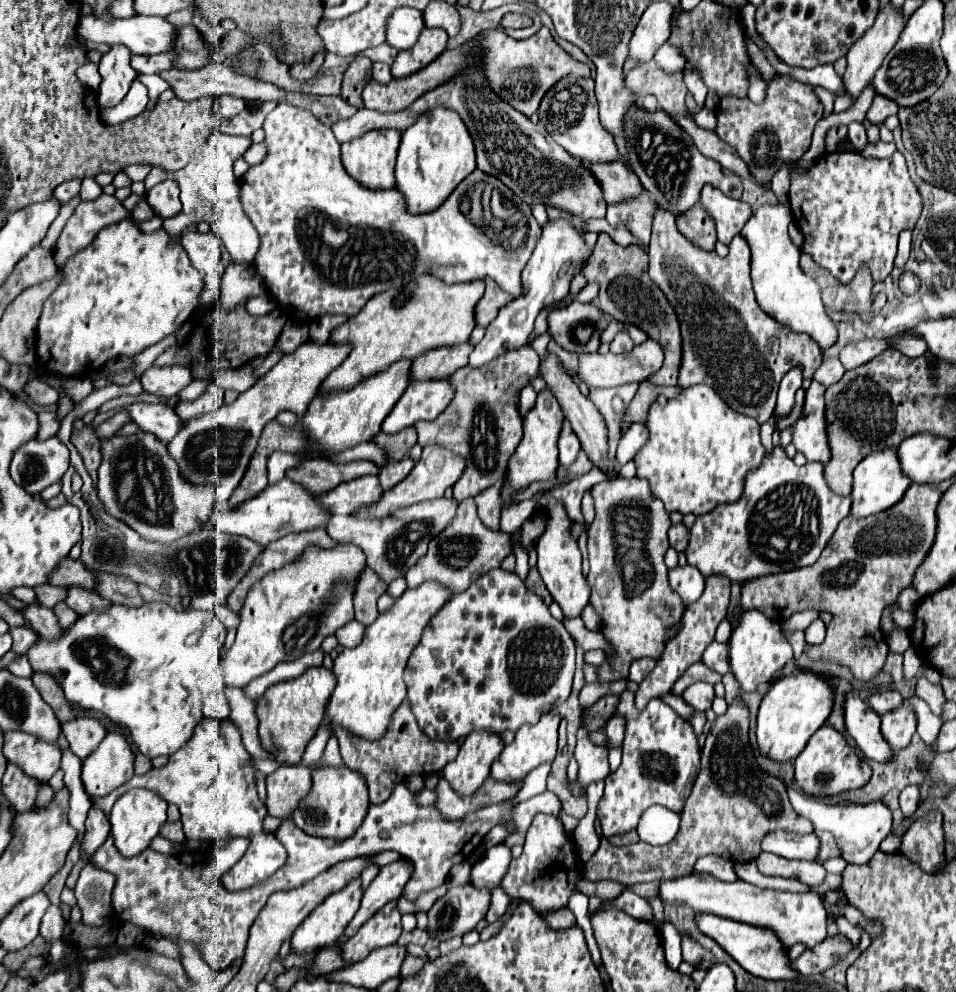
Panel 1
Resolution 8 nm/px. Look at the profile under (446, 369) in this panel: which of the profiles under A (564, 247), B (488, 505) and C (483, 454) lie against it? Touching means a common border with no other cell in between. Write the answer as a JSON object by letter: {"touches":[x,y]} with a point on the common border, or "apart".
{"A":{"touches":[469,355]},"B":"apart","C":{"touches":[456,370]}}

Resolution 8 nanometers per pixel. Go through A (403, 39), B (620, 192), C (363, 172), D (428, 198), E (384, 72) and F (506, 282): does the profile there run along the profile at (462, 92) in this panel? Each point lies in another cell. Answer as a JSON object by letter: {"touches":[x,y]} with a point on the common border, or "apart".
{"A":"apart","B":{"touches":[599,182]},"C":{"touches":[369,131]},"D":{"touches":[460,119]},"E":"apart","F":{"touches":[505,185]}}

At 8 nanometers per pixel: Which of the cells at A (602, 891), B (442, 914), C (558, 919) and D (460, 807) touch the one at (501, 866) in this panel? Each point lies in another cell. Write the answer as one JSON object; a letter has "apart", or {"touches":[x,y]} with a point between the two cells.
{"A":{"touches":[506,872]},"B":{"touches":[479,888]},"C":"apart","D":"apart"}

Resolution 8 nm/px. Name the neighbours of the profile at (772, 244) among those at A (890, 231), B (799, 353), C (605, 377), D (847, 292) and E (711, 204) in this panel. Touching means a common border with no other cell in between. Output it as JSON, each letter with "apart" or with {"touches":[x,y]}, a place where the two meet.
{"A":{"touches":[791,209]},"B":{"touches":[763,309]},"C":"apart","D":{"touches":[814,281]},"E":{"touches":[746,221]}}

